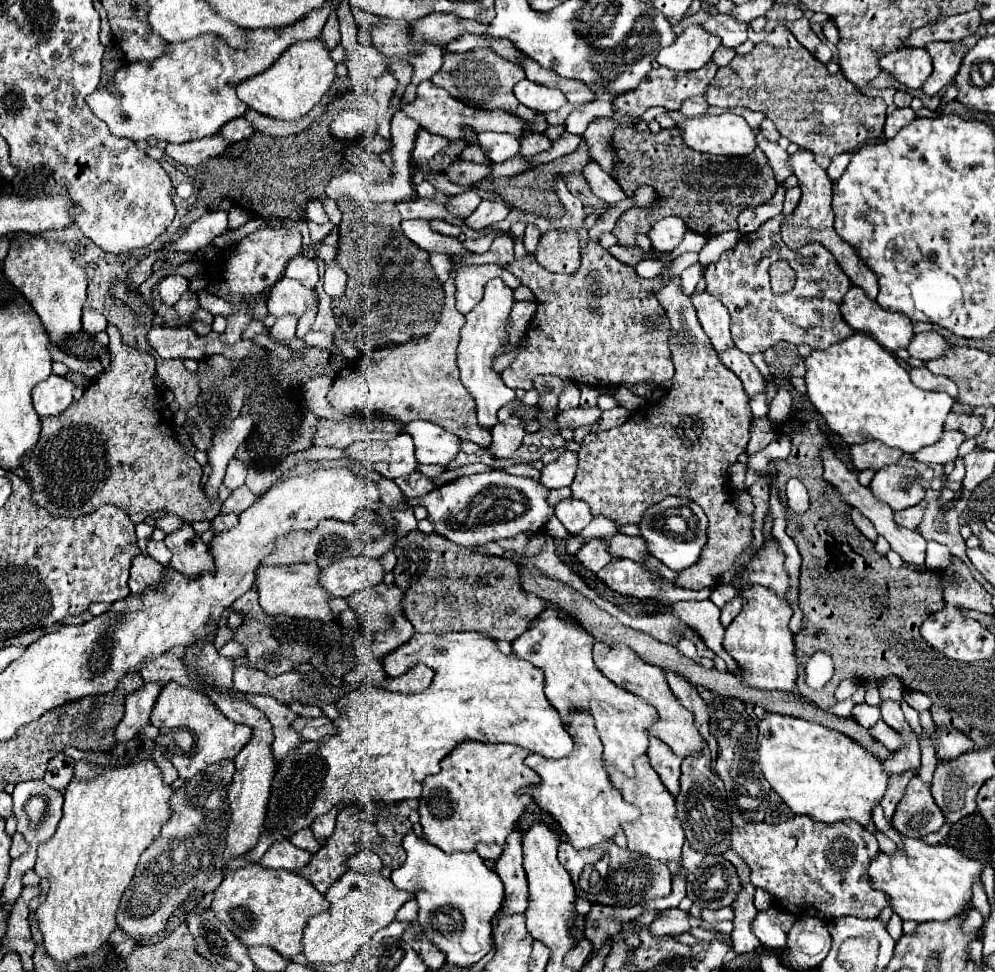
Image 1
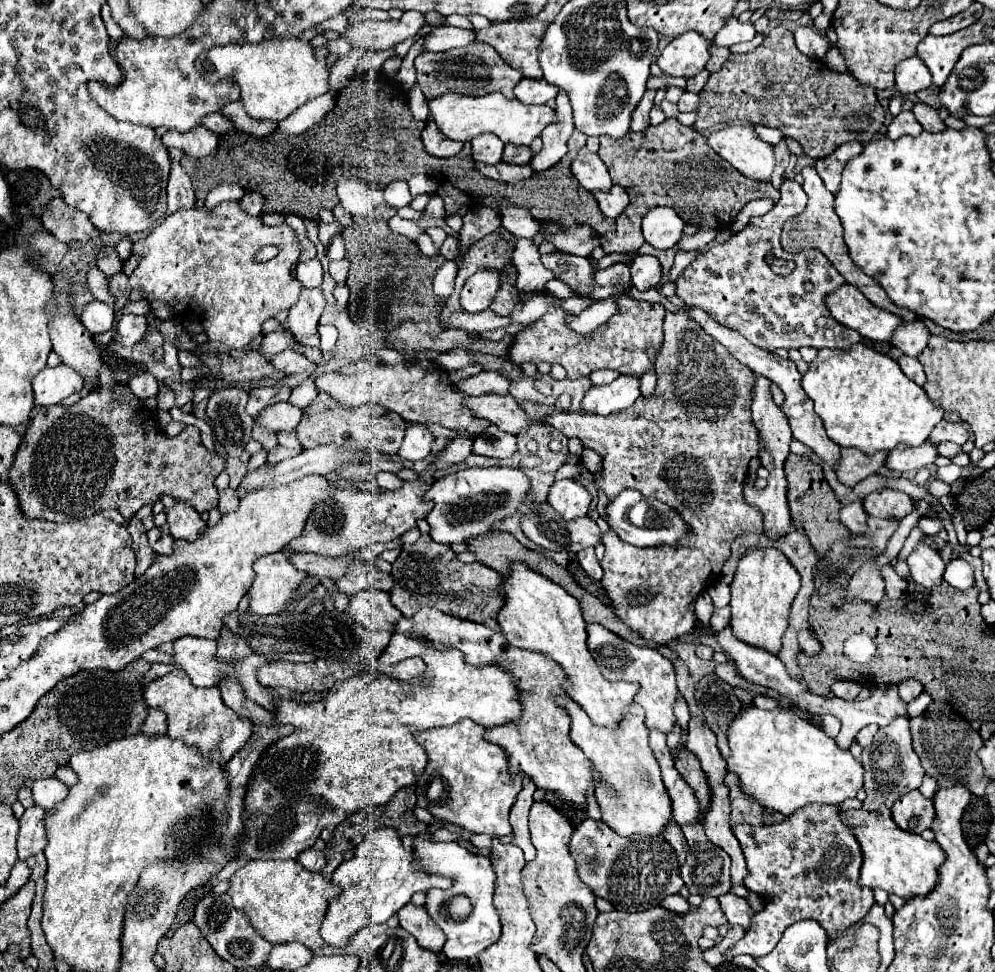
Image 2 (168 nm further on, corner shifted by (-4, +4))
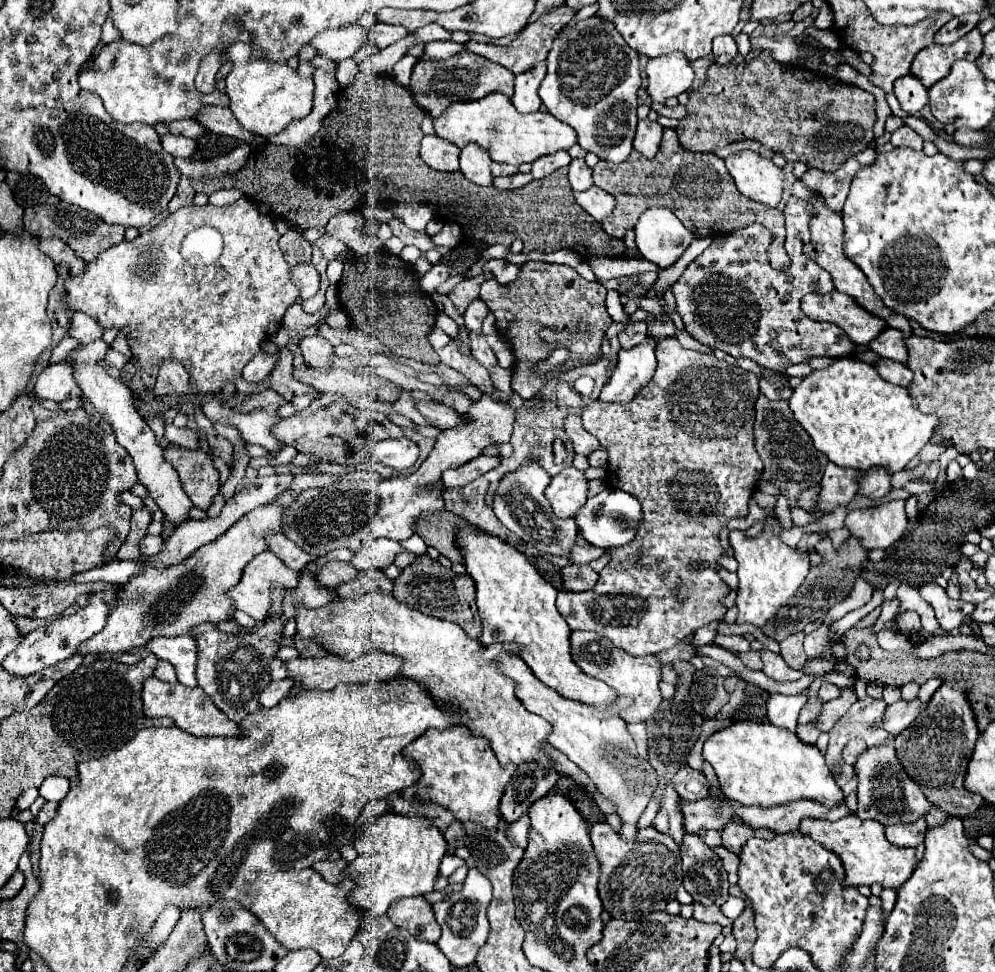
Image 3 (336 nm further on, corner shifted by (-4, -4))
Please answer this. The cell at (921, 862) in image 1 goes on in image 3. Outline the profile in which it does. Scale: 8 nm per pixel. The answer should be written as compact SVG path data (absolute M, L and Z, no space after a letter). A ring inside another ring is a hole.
M849 814L837 822L829 820L815 820L815 818L803 818L799 828L801 834L811 836L815 842L831 850L839 856L839 860L845 866L845 886L871 886L873 882L879 882L883 888L899 888L901 882L905 882L911 872L915 870L915 850L893 846L885 840L885 828L879 822L873 820L861 820L855 814Z

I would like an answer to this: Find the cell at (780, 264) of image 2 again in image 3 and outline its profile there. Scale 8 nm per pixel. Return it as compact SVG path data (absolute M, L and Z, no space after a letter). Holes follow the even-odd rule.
M667 128L663 132L661 150L653 160L645 158L637 150L629 154L629 158L617 166L609 162L597 162L593 168L593 184L601 190L609 192L615 198L613 212L601 220L603 230L613 238L623 238L627 228L633 228L639 214L651 206L665 206L675 212L675 216L683 222L683 226L693 232L697 238L709 236L715 238L719 234L745 228L753 222L767 226L774 234L774 240L768 248L767 255L771 266L775 269L786 269L790 260L784 249L785 216L781 210L769 210L769 206L761 206L759 202L749 202L737 186L733 186L733 178L725 168L725 162L715 154L699 154L689 152L679 144L677 132Z

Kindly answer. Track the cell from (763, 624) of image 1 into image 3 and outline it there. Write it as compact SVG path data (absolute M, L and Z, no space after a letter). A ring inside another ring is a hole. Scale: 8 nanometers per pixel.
M771 526L763 532L757 532L755 536L749 536L745 530L731 530L729 532L729 544L733 548L733 556L739 562L737 576L739 576L739 588L737 588L737 624L753 624L753 626L765 626L765 622L777 614L777 610L797 592L805 576L809 574L809 554L799 552L797 548L789 548L779 538L779 528Z

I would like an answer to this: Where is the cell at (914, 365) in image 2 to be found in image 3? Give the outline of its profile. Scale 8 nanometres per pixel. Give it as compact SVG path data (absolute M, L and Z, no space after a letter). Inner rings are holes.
M879 358L873 366L877 368L879 376L891 384L909 386L909 382L913 380L913 372L909 372L909 368L905 364L899 364L899 362L893 362L887 358Z

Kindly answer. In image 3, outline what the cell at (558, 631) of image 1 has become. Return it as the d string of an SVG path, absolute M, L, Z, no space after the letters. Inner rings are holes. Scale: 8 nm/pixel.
M459 528L455 532L457 546L461 546L463 566L475 580L475 602L483 630L479 634L481 646L505 644L519 654L519 658L533 670L533 674L553 686L561 696L585 702L591 706L607 708L617 694L605 686L605 682L587 676L569 656L569 626L555 606L557 590L545 582L533 562L513 544L501 540L495 534L479 532L477 528Z

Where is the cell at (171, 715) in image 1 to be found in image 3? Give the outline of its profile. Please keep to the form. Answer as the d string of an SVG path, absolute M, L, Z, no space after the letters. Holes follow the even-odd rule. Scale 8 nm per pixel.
M151 676L143 682L143 712L149 718L167 716L175 722L177 728L181 728L193 736L227 736L227 738L241 736L239 726L233 720L229 720L201 688L187 688L179 682L167 684L167 682L157 680L155 676Z

